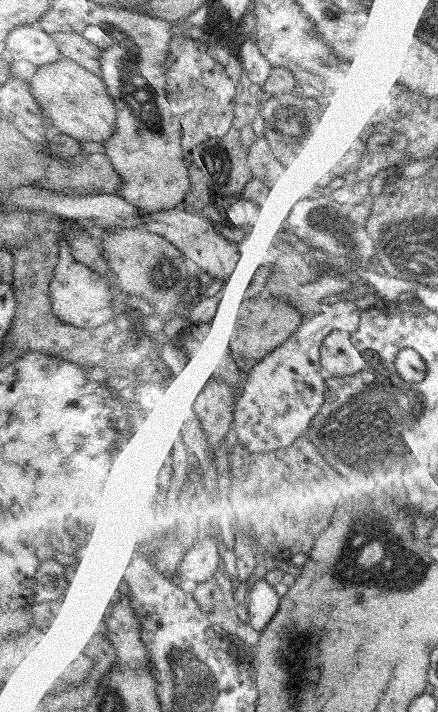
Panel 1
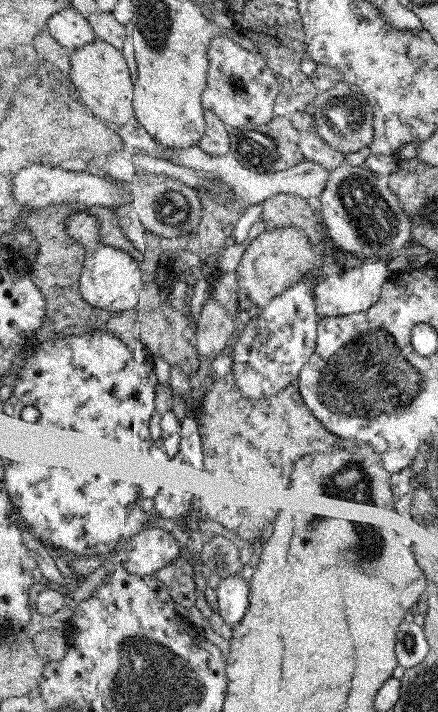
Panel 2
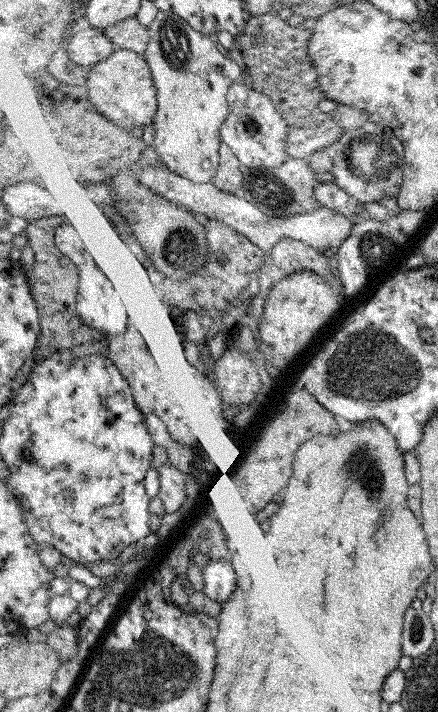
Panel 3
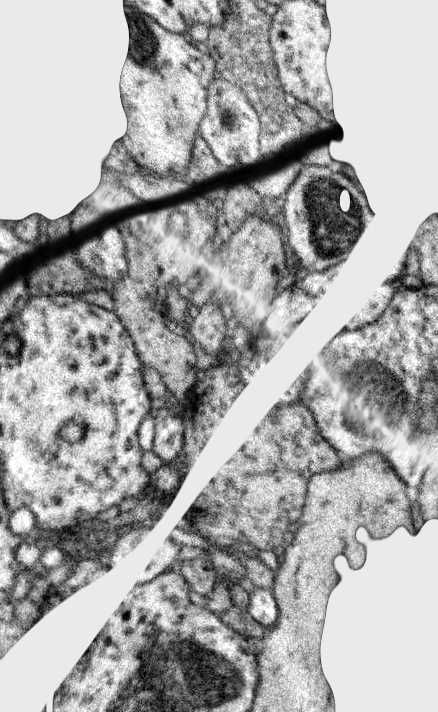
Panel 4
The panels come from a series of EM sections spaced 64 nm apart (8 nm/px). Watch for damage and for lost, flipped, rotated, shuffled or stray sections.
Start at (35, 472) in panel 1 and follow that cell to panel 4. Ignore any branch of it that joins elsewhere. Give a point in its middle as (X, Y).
(78, 362)

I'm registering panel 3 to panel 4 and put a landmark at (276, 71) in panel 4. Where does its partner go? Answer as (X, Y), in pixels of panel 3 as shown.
(315, 82)

